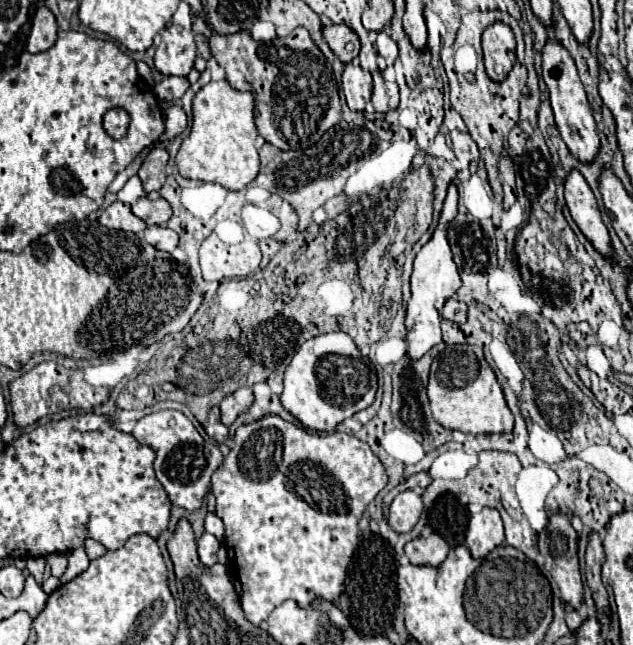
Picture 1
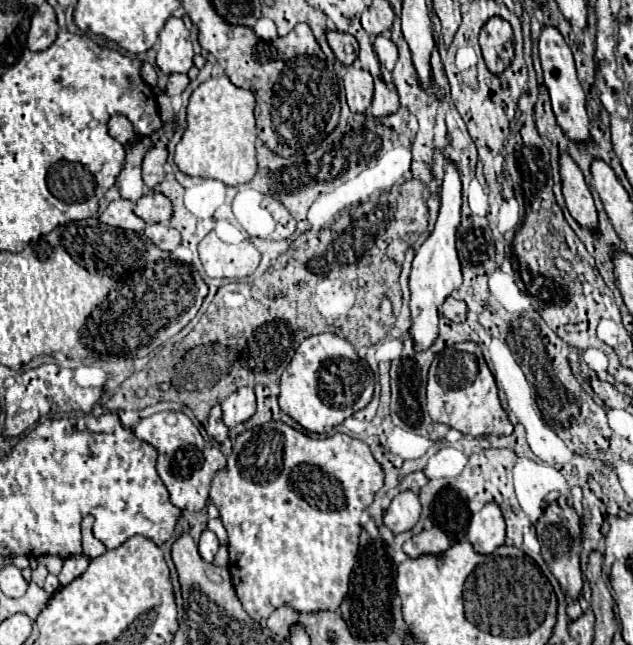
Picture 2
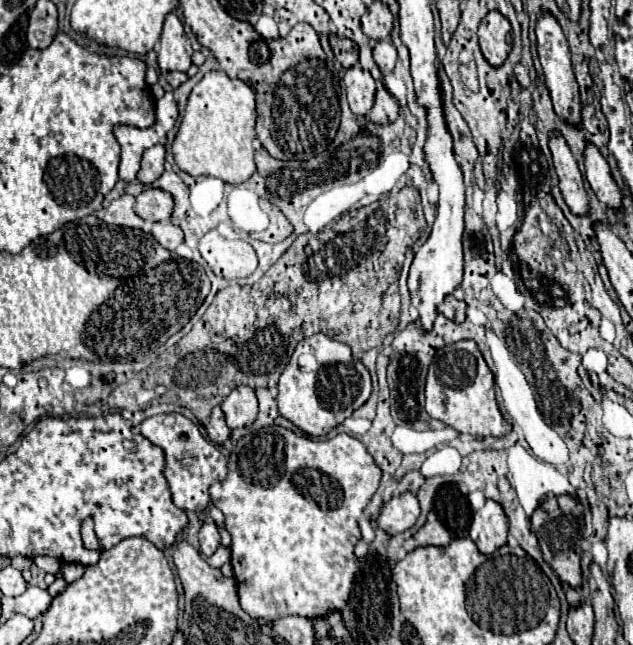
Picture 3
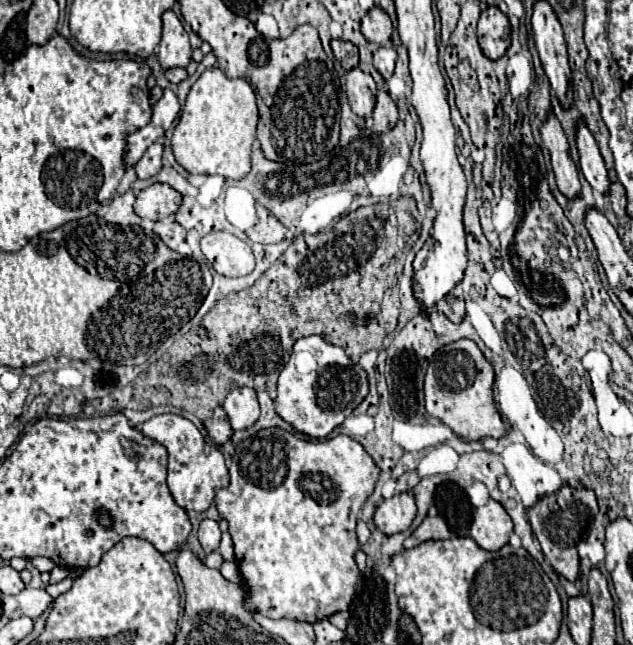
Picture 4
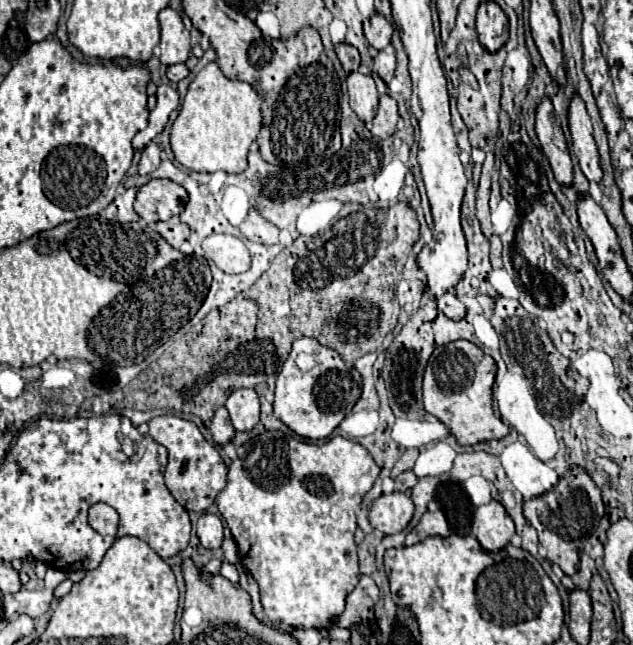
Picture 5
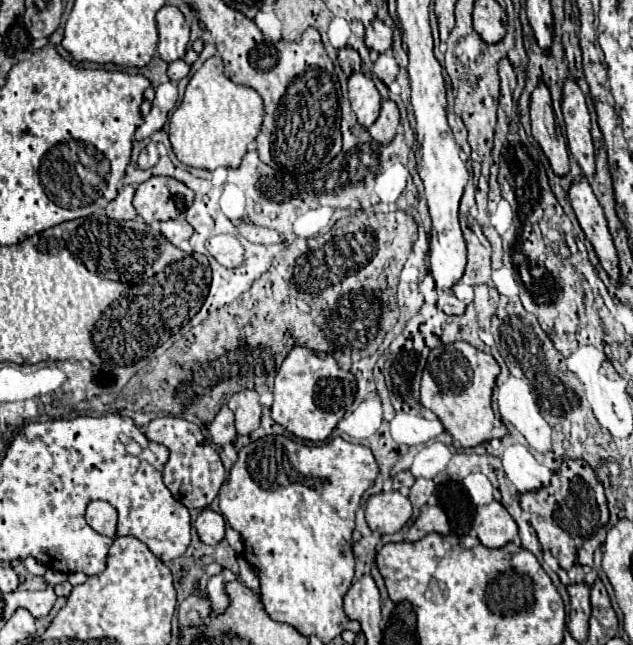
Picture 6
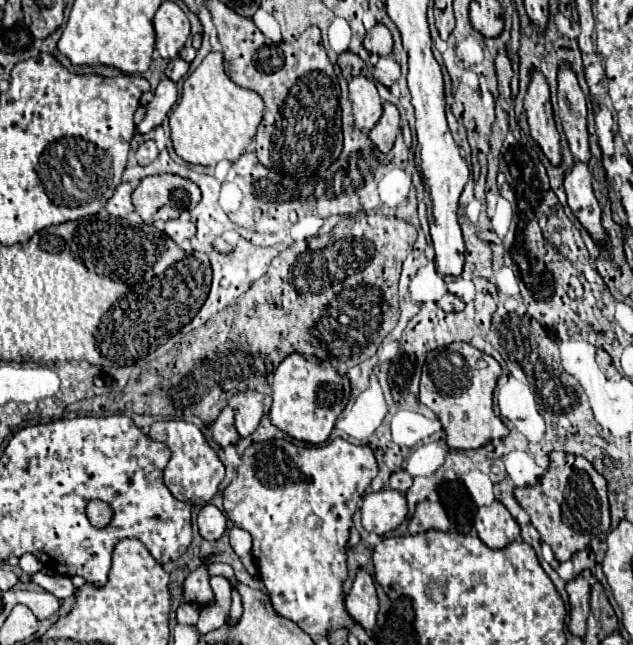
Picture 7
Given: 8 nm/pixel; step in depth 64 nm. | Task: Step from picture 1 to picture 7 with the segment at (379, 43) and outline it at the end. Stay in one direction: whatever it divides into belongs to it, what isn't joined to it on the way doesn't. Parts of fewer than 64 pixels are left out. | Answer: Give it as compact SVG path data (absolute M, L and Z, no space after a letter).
M392 54L382 56L382 58L378 60L378 64L374 66L372 76L374 76L374 80L378 80L378 82L384 84L386 88L390 88L390 86L400 78L400 64L394 60Z

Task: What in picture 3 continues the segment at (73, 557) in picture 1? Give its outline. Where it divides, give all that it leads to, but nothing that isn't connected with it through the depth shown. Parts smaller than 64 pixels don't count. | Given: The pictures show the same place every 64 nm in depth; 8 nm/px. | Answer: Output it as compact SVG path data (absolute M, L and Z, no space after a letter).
M62 564L62 578L70 584L74 580L78 580L84 574L84 566L82 564Z

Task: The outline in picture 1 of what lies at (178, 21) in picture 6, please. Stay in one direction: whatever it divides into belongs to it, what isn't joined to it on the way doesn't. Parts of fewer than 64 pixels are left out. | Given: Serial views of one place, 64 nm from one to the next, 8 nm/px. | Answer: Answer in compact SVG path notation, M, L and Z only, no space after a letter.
M172 24L162 32L162 44L156 48L154 54L154 68L162 72L164 76L188 76L190 70L194 68L196 60L196 42L194 42L194 30L190 26L178 26Z

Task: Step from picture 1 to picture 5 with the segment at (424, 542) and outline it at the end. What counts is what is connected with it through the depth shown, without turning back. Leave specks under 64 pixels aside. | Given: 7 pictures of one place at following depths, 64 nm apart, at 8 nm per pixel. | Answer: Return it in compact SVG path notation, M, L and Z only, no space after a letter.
M440 510L436 512L426 512L422 516L422 520L418 522L418 526L412 528L412 532L406 536L406 546L412 546L412 544L418 544L420 540L428 538L428 536L450 536L450 528L448 528L448 522L444 518L444 514Z

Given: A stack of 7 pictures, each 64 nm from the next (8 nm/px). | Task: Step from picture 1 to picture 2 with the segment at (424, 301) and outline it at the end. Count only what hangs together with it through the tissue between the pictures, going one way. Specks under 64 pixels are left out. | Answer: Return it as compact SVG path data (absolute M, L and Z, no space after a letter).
M452 164L444 166L444 182L440 192L440 214L436 220L436 226L428 240L420 246L420 250L414 256L412 272L410 272L410 312L412 312L412 326L410 336L414 340L416 352L424 352L424 348L430 348L436 342L438 336L438 308L444 304L444 300L460 288L462 284L462 272L456 252L456 228L460 224L460 204L462 204L462 186L460 176Z

